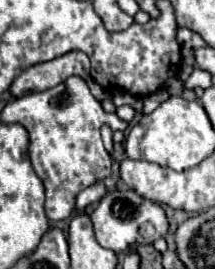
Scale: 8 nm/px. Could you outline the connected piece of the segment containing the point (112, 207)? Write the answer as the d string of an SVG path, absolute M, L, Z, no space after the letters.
M117 189L117 191L109 191L89 213L91 221L93 221L93 229L95 229L95 237L99 241L101 247L105 249L113 249L115 253L119 251L127 251L131 245L141 245L141 243L153 243L155 239L163 237L167 233L167 217L163 213L163 209L149 201L143 199L141 195L137 195L131 189Z

